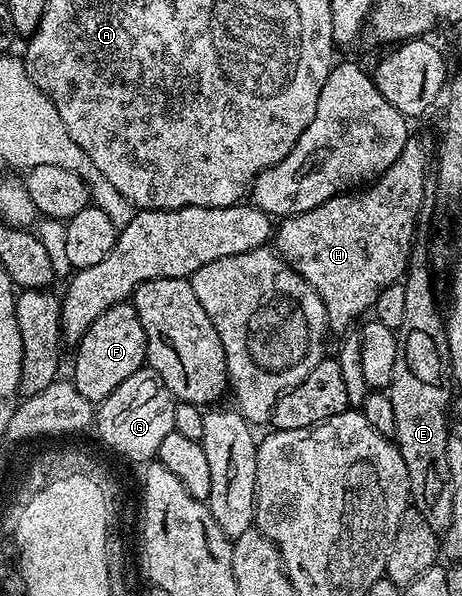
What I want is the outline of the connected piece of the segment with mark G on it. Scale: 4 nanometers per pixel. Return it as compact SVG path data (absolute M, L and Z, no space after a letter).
M142 366L131 378L123 378L107 399L101 401L95 412L97 436L114 455L125 453L127 462L152 461L163 438L174 431L178 403L177 397L167 390L163 378L159 378L153 368Z

